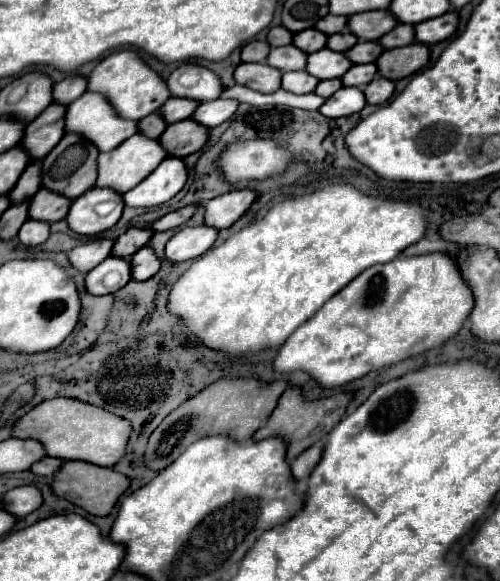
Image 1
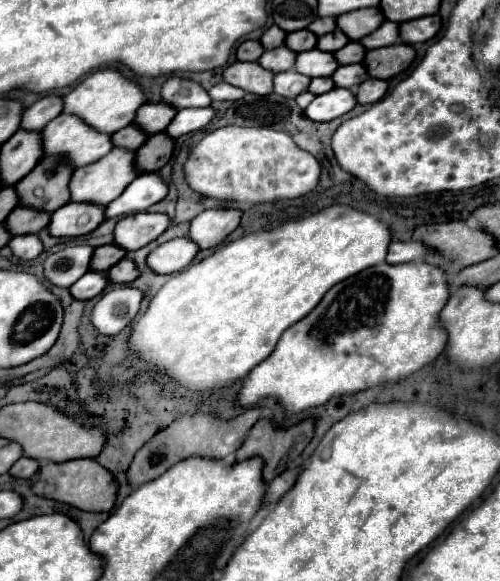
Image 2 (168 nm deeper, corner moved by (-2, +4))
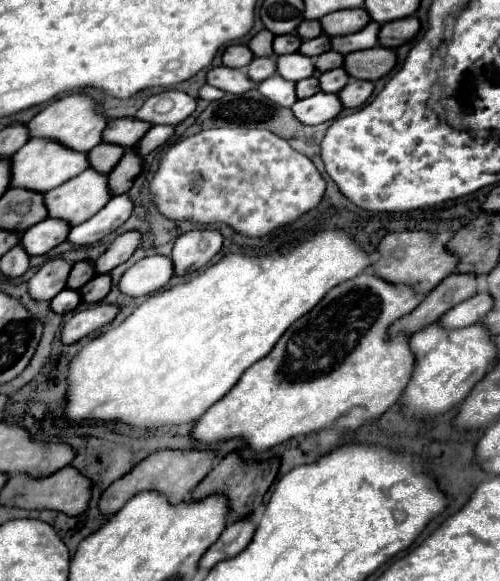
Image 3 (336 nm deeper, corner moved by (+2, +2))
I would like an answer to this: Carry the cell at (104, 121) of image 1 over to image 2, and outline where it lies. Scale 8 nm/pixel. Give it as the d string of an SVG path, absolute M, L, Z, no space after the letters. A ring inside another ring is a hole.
M61 112L43 128L45 154L67 154L75 168L103 158L111 148L111 134L97 132L75 114Z

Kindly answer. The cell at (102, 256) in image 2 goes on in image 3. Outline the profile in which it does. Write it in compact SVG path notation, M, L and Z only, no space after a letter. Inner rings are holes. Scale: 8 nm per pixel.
M77 262L73 264L71 268L71 274L67 278L67 288L69 290L79 290L83 288L83 284L87 284L91 278L93 278L93 268L91 268L91 262Z

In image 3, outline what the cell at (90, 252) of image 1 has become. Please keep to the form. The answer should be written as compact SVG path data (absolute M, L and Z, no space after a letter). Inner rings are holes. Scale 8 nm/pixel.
M53 258L47 260L37 272L35 276L27 282L27 292L33 300L43 302L43 300L51 300L53 296L57 296L67 282L67 276L71 272L71 262L63 260L63 258Z

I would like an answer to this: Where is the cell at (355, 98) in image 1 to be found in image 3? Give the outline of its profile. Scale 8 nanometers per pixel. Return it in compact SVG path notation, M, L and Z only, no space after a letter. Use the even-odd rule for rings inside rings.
M319 92L311 98L303 98L303 100L297 100L293 106L291 106L291 112L293 116L301 122L301 124L309 124L309 126L315 126L315 124L323 124L327 120L333 120L339 112L341 112L341 102L337 98L337 94L325 94L325 92Z

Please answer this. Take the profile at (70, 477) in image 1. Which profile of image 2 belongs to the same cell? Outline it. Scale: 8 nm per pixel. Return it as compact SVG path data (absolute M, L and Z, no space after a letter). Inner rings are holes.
M69 460L69 462L43 462L39 468L39 480L33 484L37 496L53 498L71 504L87 512L109 512L117 498L117 480L97 460Z

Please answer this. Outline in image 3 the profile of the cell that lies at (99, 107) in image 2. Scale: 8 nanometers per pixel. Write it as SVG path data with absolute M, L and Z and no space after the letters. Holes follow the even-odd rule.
M71 94L61 100L55 100L45 110L41 110L33 120L27 122L29 138L49 138L75 152L89 152L101 144L101 132L107 126L107 120L95 110L95 102L81 94Z

